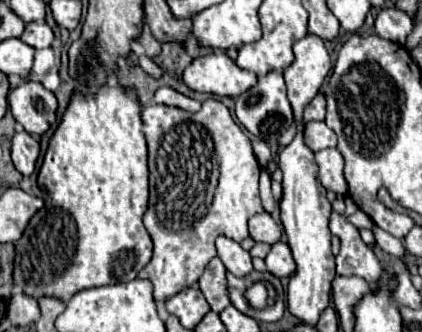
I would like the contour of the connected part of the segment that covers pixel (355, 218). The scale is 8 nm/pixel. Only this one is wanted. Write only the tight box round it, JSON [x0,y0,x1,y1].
[347,211,373,229]

